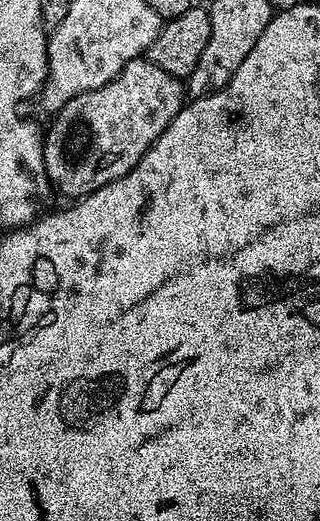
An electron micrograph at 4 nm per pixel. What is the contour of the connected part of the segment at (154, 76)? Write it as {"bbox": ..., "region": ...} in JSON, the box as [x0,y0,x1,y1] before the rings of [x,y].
{"bbox":[43,57,185,201],"region":[[[140,57],[129,61],[121,69],[121,73],[117,73],[117,77],[110,79],[105,85],[101,85],[101,89],[93,89],[81,93],[77,97],[70,99],[60,111],[54,112],[51,128],[46,128],[45,138],[43,140],[43,170],[46,178],[60,191],[63,195],[68,195],[68,200],[78,201],[85,195],[91,195],[97,189],[101,189],[101,185],[109,185],[109,181],[117,181],[117,177],[128,175],[137,165],[137,161],[141,161],[143,154],[157,141],[157,137],[161,137],[161,133],[165,133],[165,129],[169,125],[169,121],[173,121],[173,117],[177,117],[177,113],[185,106],[185,87],[175,76],[165,73],[165,69],[161,69],[158,63],[152,63],[146,57]]]}

